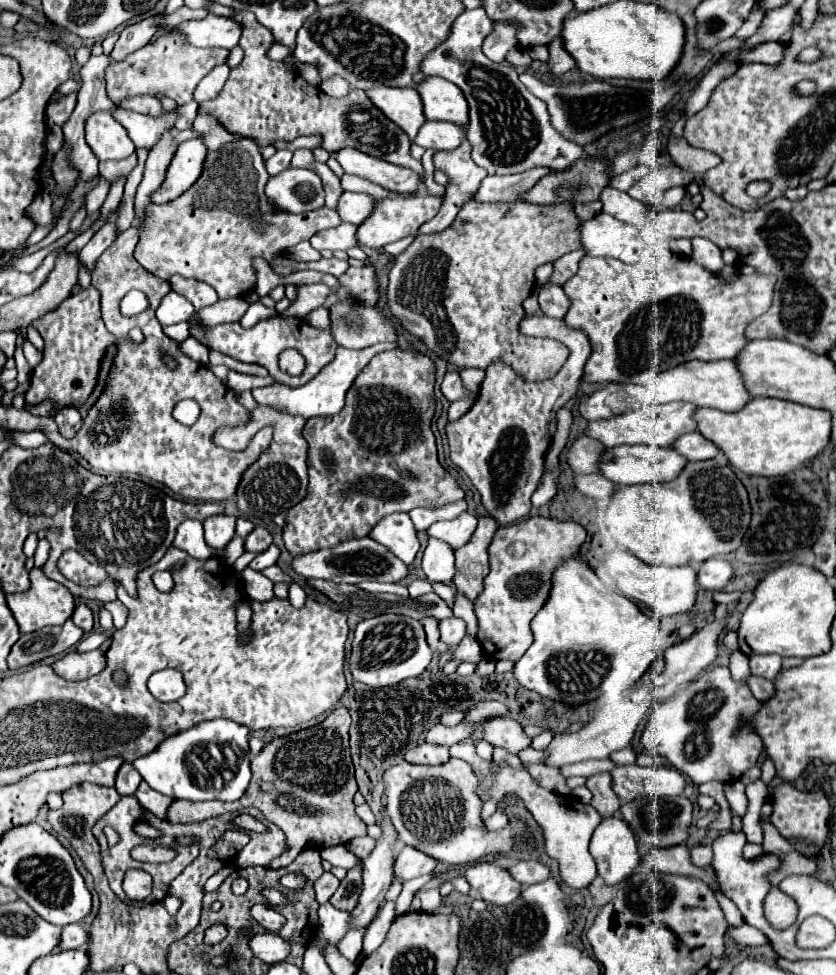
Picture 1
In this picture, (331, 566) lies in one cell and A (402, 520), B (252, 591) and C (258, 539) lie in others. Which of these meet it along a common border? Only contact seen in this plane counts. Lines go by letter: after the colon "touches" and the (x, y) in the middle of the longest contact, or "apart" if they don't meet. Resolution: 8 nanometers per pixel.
A: touches (390, 550)
B: apart
C: apart

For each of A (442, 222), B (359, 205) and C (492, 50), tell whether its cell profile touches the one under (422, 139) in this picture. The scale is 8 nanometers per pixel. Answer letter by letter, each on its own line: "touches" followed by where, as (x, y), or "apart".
A: touches (452, 148)
B: apart
C: apart

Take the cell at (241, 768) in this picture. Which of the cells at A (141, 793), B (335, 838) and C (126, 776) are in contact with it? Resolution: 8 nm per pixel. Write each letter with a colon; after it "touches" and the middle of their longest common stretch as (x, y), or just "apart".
A: touches (157, 790)
B: touches (219, 799)
C: touches (137, 770)

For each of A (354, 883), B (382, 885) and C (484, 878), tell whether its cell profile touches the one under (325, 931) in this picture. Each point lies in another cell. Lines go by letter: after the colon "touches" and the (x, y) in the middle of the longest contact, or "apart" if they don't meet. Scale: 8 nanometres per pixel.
A: touches (335, 907)
B: touches (348, 919)
C: apart

